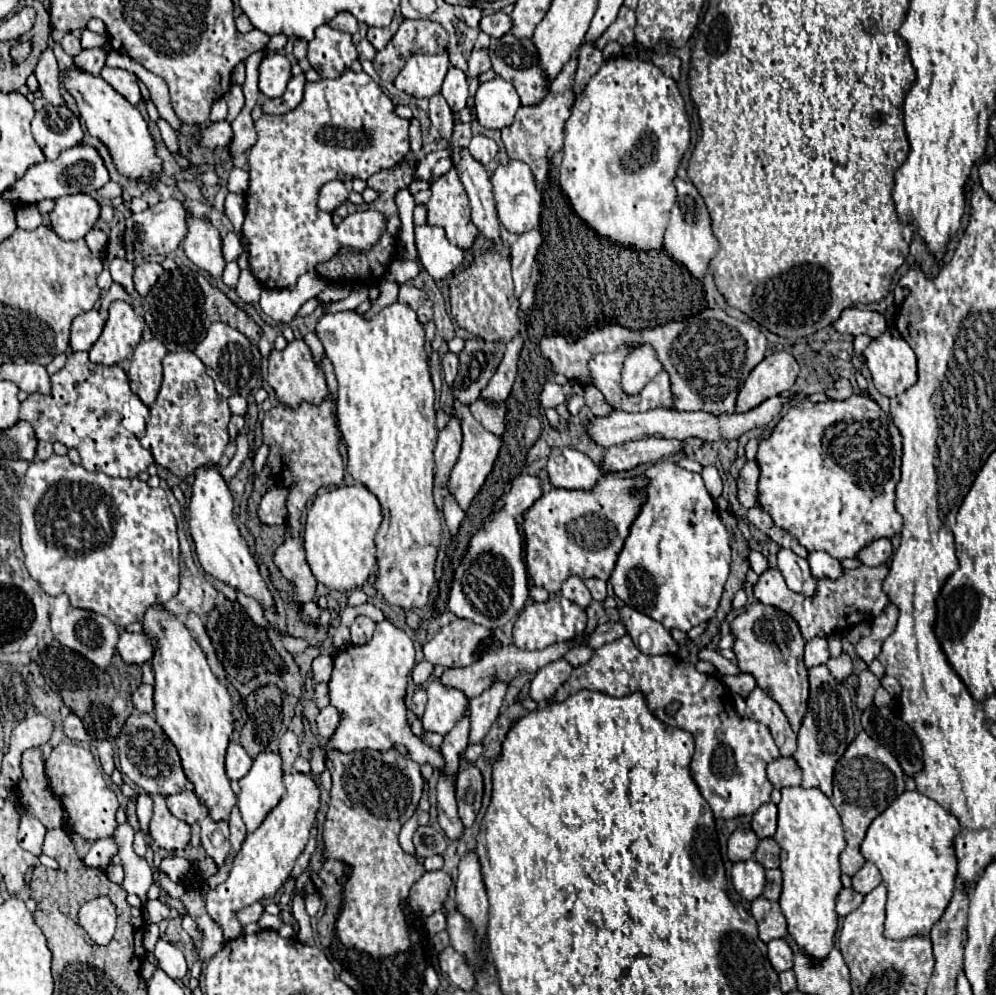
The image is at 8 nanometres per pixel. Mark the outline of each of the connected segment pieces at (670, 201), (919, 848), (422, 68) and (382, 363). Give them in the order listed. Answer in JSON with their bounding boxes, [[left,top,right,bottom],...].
[[560,55,690,249],[860,791,958,939],[394,53,448,97],[316,303,440,609]]

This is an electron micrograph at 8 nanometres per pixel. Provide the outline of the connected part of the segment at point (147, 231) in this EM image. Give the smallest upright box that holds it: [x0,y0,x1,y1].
[102,199,186,263]

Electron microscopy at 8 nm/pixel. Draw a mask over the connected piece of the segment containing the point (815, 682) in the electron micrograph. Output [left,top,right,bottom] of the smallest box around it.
[794,665,856,797]

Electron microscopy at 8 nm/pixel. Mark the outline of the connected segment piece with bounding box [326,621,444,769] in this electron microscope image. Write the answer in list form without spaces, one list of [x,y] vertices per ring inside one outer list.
[[[388,621],[376,625],[374,637],[366,645],[348,645],[344,653],[334,659],[334,671],[330,677],[330,705],[340,711],[340,725],[334,737],[328,741],[326,749],[340,749],[344,753],[356,749],[378,749],[386,751],[390,747],[400,749],[412,761],[424,765],[430,763],[436,769],[444,767],[440,751],[424,745],[416,735],[412,735],[406,723],[406,687],[408,677],[414,667],[414,645],[412,639]]]

